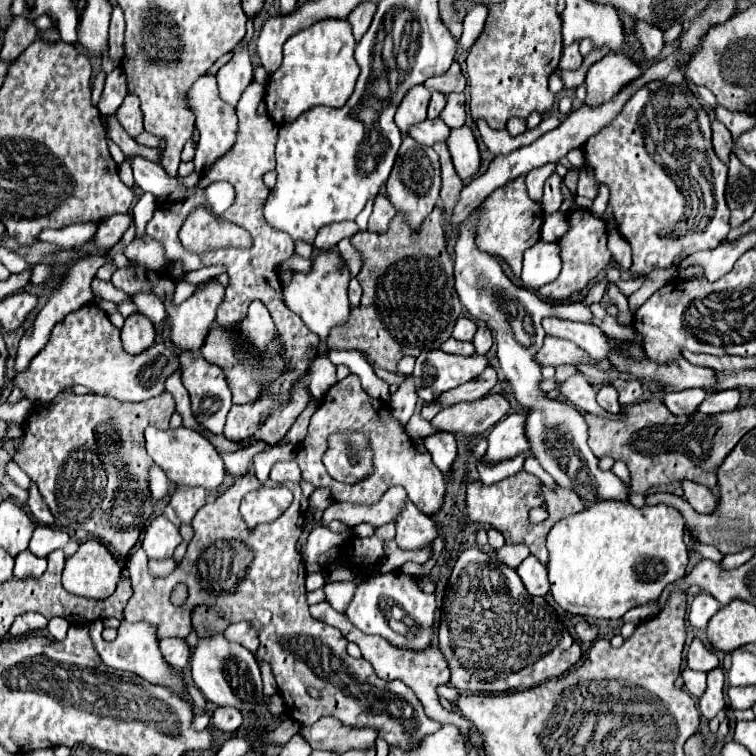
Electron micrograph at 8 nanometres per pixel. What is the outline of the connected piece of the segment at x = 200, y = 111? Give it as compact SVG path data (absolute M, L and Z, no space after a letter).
M210 74L200 76L194 82L194 86L190 88L190 106L192 106L192 112L196 114L196 128L200 132L200 142L196 148L194 166L196 166L196 172L200 176L204 176L204 172L208 172L208 168L216 162L216 158L224 156L224 152L228 152L228 148L232 148L232 144L236 142L238 116L236 116L234 106L230 106L218 98L216 77Z

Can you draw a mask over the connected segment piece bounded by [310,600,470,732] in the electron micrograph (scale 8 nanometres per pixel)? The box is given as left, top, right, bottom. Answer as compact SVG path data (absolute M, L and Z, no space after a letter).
M322 600L322 602L318 602L318 604L312 604L310 608L312 608L312 612L314 612L314 618L324 620L324 622L330 624L330 626L336 626L350 642L356 642L356 644L360 646L360 650L362 650L362 656L374 666L374 670L376 670L376 674L378 674L380 678L384 678L384 680L396 680L396 678L400 678L408 688L412 688L412 692L414 692L414 694L418 696L418 700L422 702L424 712L426 712L432 720L436 720L436 722L440 722L440 724L456 724L460 730L470 732L470 722L468 722L460 712L450 712L450 710L446 710L446 708L440 704L440 700L438 700L436 688L450 682L448 662L444 660L444 656L442 656L442 652L440 652L438 648L428 648L428 650L424 650L424 652L412 652L412 650L402 650L402 648L390 646L390 644L388 644L384 638L380 638L380 636L362 634L360 630L356 630L356 628L350 624L350 620L346 618L346 614L336 612L336 610L328 604L328 600Z

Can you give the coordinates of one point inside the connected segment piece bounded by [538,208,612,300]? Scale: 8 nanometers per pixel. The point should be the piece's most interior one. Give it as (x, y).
(583, 250)

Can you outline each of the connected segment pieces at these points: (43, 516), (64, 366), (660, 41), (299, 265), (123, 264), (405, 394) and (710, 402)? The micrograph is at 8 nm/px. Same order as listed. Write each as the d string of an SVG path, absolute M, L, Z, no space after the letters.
M32 484L32 486L28 488L28 492L30 492L28 508L30 508L30 512L34 514L34 518L36 518L40 524L52 526L52 524L54 524L54 516L52 516L52 512L50 512L48 504L44 504L44 498L40 496L40 492L38 492L36 484Z
M90 302L54 326L48 344L32 358L32 364L28 364L20 376L14 376L12 384L18 386L34 406L50 402L62 388L74 384L82 384L100 396L142 402L162 394L166 378L178 368L178 356L162 342L152 344L142 354L126 354L120 344L118 328L108 320L104 310Z
M636 22L636 34L644 48L646 60L652 60L664 48L664 34L660 28L654 28L652 24L646 24L646 22Z
M296 254L280 266L280 272L282 272L286 266L292 266L292 268L298 270L298 272L310 272L310 270L312 270L312 262L310 262L310 260L304 260L304 258L296 256Z
M134 226L124 234L124 238L112 248L112 250L108 250L108 256L110 256L110 262L114 262L118 268L128 268L128 264L130 264L130 260L124 256L124 248L130 244L134 240Z
M408 378L406 382L402 382L398 386L398 390L392 396L392 402L390 404L392 404L392 416L396 420L400 420L402 428L406 428L410 416L416 410L416 404L418 404L418 394L416 394L416 388L414 388L412 378Z
M730 388L716 394L708 394L698 410L702 414L720 414L720 412L730 412L732 408L738 408L738 402L740 402L740 392L736 388Z

